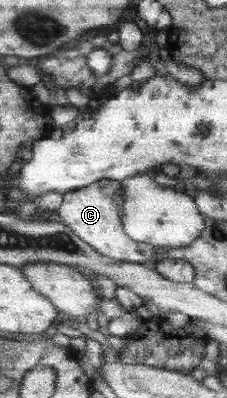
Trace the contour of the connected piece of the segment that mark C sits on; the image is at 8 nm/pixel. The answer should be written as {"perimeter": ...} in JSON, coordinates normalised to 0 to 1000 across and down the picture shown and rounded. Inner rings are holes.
{"perimeter":[[[458,447],[414,457],[405,467],[300,480],[282,487],[282,508],[260,520],[260,540],[278,558],[405,621],[489,651],[537,658],[661,663],[705,626],[665,611],[617,608],[573,595],[537,550],[537,518],[555,515],[555,480],[542,457],[515,450]]]}

